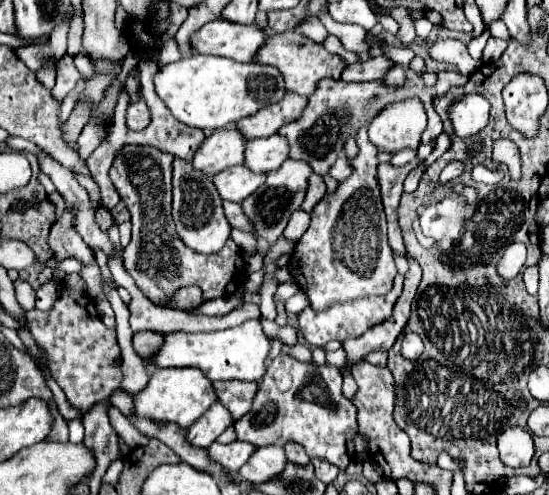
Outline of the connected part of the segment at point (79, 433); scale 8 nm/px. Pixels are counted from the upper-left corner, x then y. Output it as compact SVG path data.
M79 418L69 422L69 442L81 442L83 440L83 422Z

